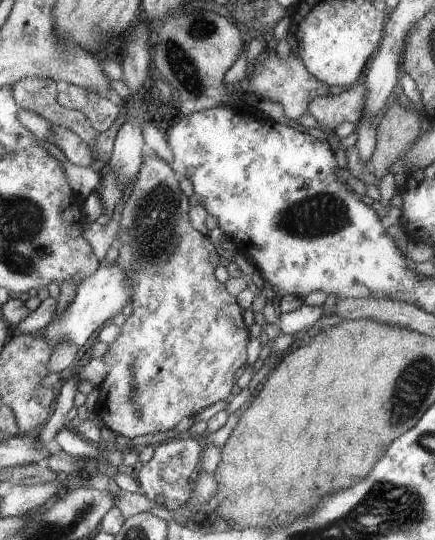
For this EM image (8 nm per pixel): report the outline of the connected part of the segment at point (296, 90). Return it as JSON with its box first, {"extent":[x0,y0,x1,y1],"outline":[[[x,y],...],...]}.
{"extent":[245,46,331,120],"outline":[[[273,46],[249,68],[245,78],[249,79],[252,94],[279,101],[283,105],[285,116],[291,120],[298,120],[307,113],[309,103],[314,98],[331,96],[329,86],[317,80],[298,56],[291,52],[286,60],[280,60]]]}

